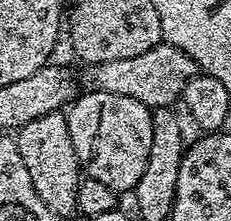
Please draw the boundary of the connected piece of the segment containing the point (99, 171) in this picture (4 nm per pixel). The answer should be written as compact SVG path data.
M90 89L86 93L82 93L67 110L71 144L75 148L75 156L81 169L88 177L99 180L99 184L107 184L107 188L118 192L132 191L137 185L139 176L143 176L143 168L147 168L147 156L151 152L150 107L129 96L116 95L112 92Z

